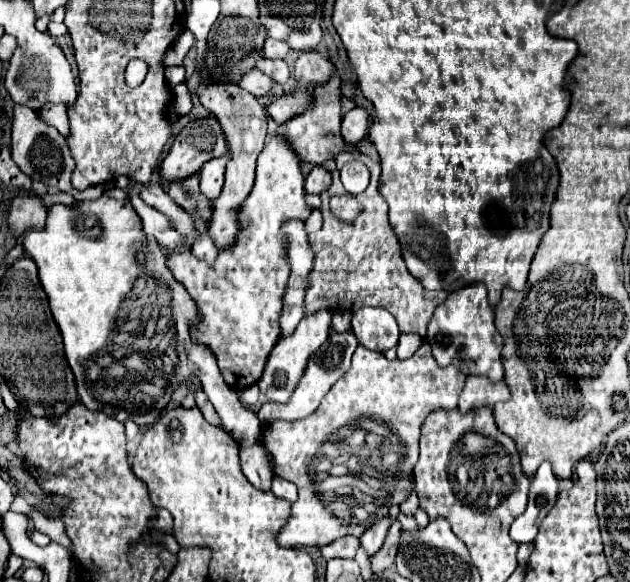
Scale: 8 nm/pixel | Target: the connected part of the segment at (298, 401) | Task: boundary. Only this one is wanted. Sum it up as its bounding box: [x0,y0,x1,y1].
[259,331,357,423]

